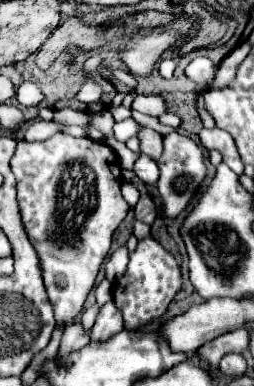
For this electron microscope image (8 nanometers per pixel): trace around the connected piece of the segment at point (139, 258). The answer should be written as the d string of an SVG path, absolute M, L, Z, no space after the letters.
M152 238L140 240L136 250L130 254L126 274L122 276L120 282L114 284L114 302L118 310L124 314L124 326L128 330L136 330L146 322L160 318L180 288L182 288L182 278L174 256L168 254Z

